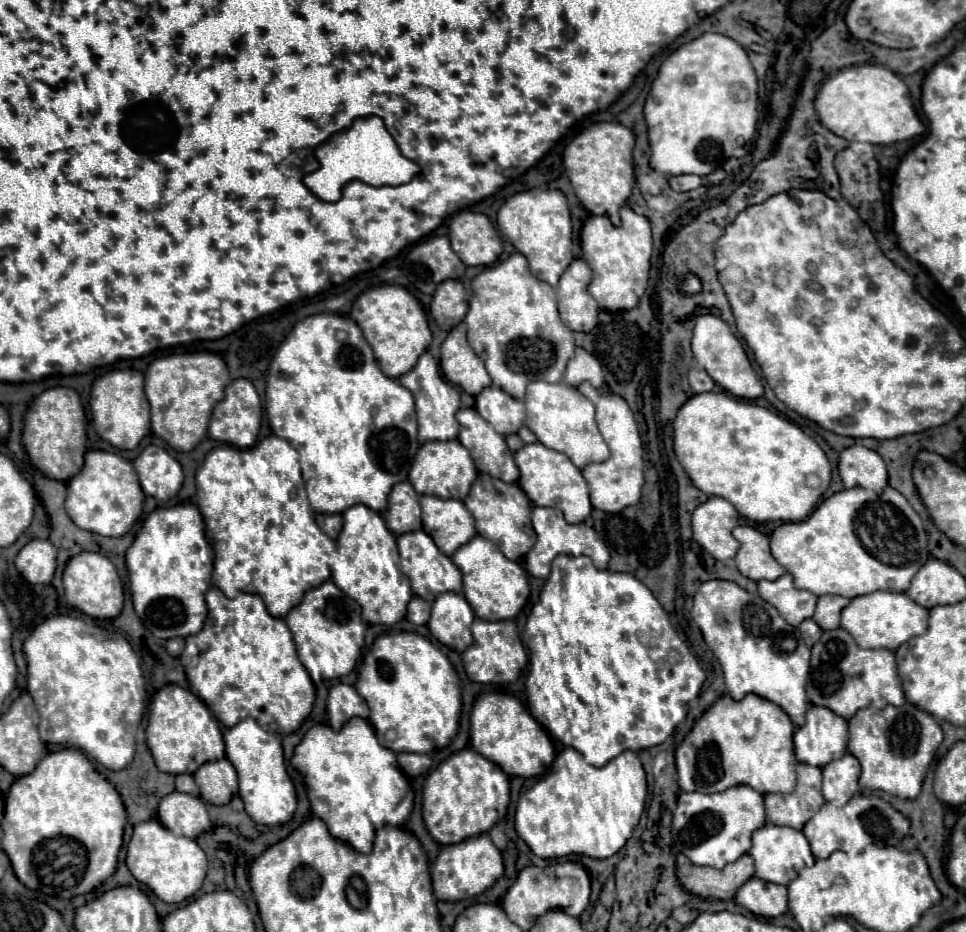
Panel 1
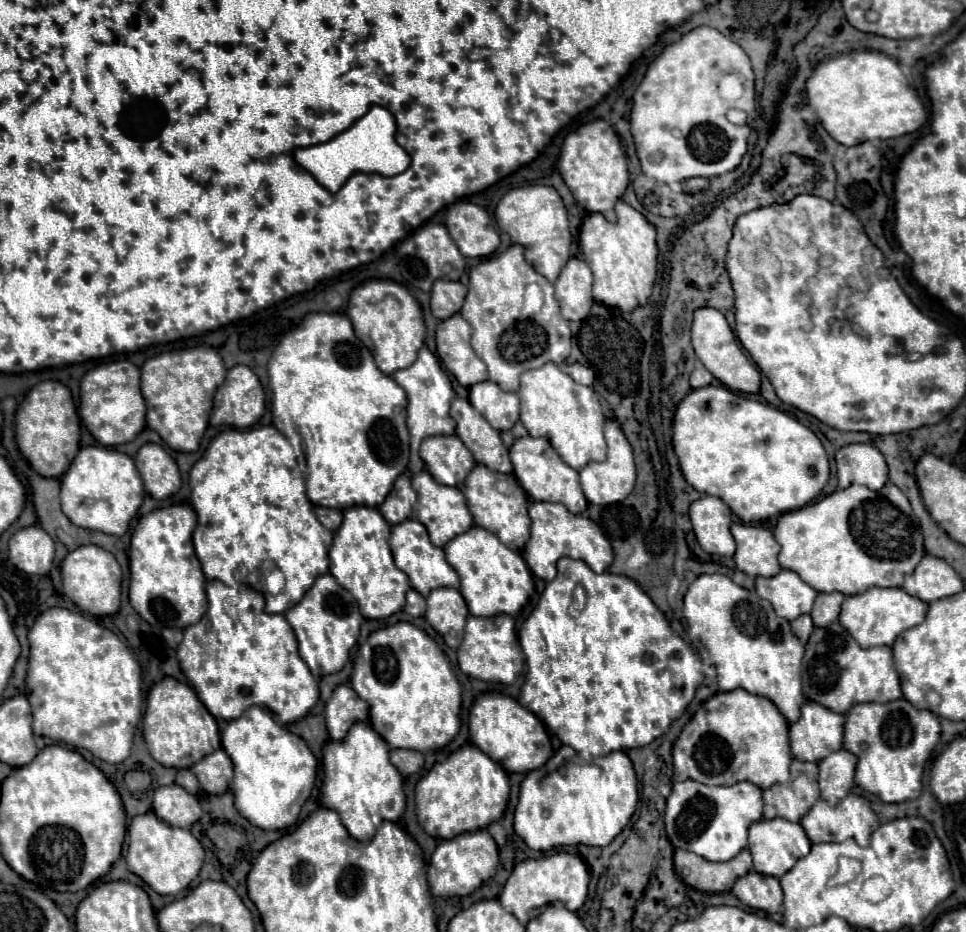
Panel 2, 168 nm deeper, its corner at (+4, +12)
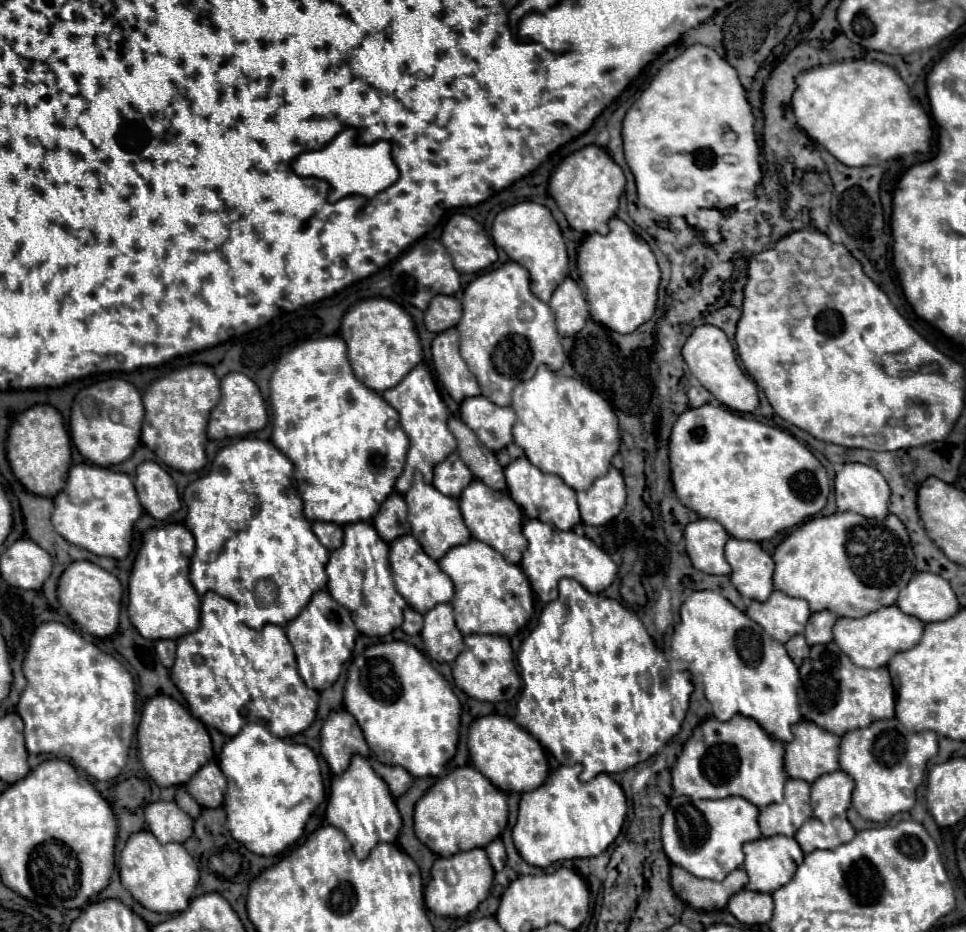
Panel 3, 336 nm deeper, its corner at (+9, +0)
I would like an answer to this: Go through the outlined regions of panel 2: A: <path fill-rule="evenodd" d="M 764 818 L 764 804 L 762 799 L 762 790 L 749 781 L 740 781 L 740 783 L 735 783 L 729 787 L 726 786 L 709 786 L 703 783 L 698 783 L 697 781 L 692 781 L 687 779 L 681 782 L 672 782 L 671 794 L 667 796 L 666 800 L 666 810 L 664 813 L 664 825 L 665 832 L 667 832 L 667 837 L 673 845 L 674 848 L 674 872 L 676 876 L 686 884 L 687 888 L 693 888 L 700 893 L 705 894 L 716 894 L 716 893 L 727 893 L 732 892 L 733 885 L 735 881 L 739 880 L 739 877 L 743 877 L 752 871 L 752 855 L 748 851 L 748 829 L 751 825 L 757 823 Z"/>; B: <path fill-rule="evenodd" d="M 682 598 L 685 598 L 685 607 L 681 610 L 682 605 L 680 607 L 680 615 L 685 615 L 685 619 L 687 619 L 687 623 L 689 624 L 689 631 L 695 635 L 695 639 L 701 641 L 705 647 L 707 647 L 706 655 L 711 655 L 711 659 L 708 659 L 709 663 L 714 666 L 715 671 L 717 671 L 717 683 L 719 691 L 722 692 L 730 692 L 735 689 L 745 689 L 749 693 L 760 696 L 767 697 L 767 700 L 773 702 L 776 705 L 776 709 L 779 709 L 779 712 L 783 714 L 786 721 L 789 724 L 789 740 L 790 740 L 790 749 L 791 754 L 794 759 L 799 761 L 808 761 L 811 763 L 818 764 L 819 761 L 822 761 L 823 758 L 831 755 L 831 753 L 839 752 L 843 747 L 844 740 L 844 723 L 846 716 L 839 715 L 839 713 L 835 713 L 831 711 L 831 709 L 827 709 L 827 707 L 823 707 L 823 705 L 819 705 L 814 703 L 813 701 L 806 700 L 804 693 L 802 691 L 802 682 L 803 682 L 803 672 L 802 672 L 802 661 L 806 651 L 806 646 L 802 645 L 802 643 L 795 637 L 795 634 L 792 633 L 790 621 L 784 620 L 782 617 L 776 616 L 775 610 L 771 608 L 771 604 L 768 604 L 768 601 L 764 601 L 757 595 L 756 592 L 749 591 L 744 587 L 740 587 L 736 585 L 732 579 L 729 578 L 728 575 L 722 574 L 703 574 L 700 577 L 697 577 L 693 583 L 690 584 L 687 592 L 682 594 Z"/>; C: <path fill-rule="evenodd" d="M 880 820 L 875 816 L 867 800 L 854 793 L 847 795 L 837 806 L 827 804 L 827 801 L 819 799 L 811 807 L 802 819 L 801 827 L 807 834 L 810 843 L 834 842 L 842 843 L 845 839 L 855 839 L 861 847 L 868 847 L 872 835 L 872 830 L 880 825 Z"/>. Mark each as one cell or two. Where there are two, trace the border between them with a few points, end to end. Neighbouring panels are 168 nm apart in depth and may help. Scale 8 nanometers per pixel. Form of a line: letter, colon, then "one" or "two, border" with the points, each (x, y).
A: two, border (674, 848), (690, 850), (711, 861), (728, 860), (743, 848), (747, 848)
B: two, border (806, 700), (799, 709), (799, 717), (790, 724)
C: one

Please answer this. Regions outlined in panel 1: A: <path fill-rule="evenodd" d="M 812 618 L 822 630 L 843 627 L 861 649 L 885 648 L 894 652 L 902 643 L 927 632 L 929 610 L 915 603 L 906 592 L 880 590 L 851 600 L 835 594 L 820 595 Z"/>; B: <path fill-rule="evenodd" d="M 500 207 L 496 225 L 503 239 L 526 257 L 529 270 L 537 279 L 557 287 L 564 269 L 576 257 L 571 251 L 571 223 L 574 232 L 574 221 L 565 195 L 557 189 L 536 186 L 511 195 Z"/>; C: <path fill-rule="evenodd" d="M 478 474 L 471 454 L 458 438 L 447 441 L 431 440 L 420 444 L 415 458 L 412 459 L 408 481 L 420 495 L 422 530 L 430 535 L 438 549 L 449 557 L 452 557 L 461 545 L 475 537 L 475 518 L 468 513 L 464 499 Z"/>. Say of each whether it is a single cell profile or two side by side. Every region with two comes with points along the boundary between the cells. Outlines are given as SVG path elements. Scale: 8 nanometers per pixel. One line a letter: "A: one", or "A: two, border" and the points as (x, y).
A: two, border (850, 600), (840, 612), (840, 625)
B: one
C: two, border (420, 495), (426, 493), (443, 498), (463, 500)

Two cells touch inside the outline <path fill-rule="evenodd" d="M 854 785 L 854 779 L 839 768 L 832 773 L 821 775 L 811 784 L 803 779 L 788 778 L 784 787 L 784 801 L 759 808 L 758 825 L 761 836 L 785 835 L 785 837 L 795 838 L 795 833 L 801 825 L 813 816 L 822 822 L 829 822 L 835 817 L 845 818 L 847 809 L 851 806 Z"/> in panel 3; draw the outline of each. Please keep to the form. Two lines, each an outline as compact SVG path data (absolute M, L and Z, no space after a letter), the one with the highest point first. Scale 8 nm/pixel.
M839 768L818 777L811 783L813 816L822 822L829 822L835 817L845 818L851 806L854 785L854 779Z
M788 778L784 801L759 808L758 825L761 836L785 835L795 838L801 825L812 817L811 784L803 779Z

